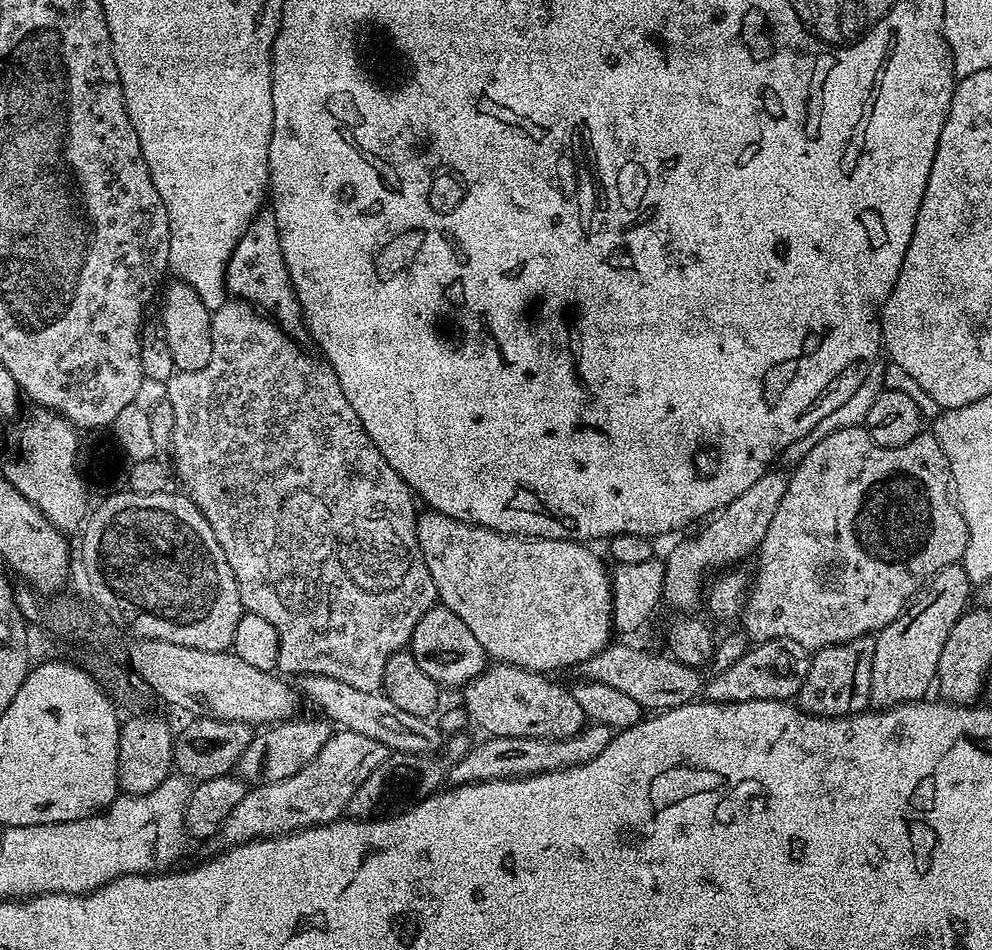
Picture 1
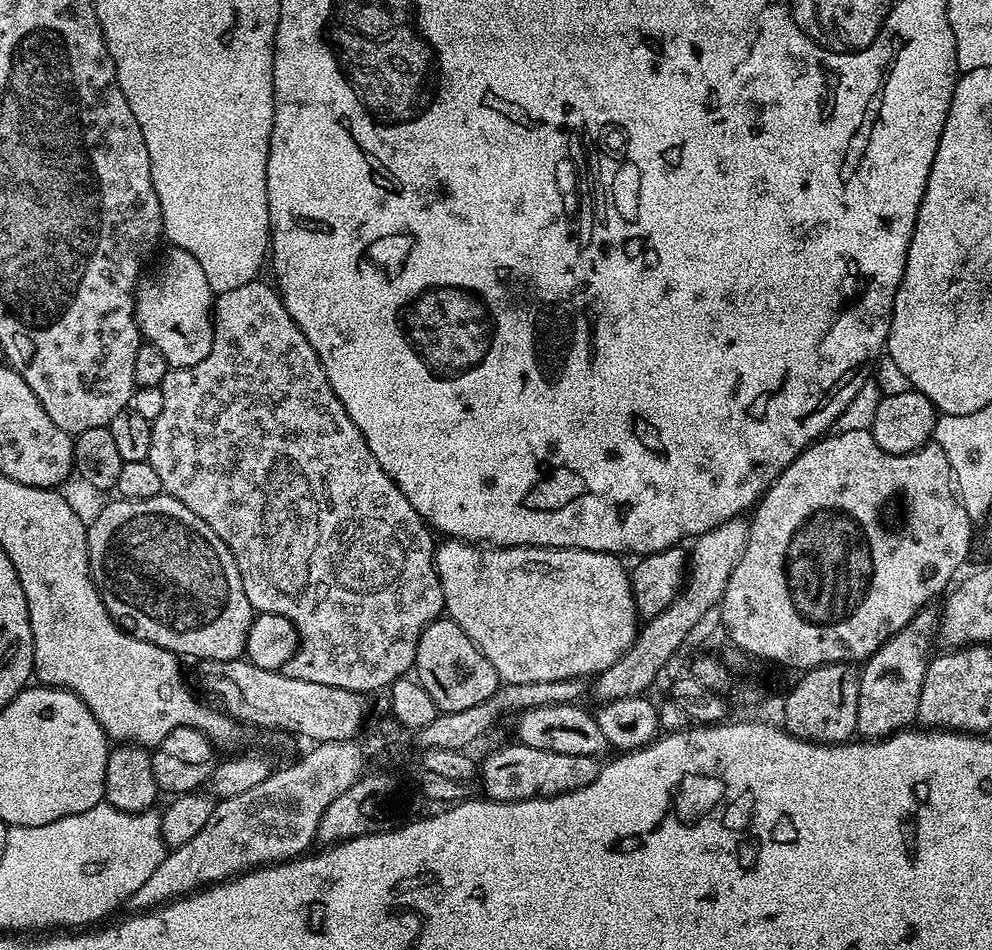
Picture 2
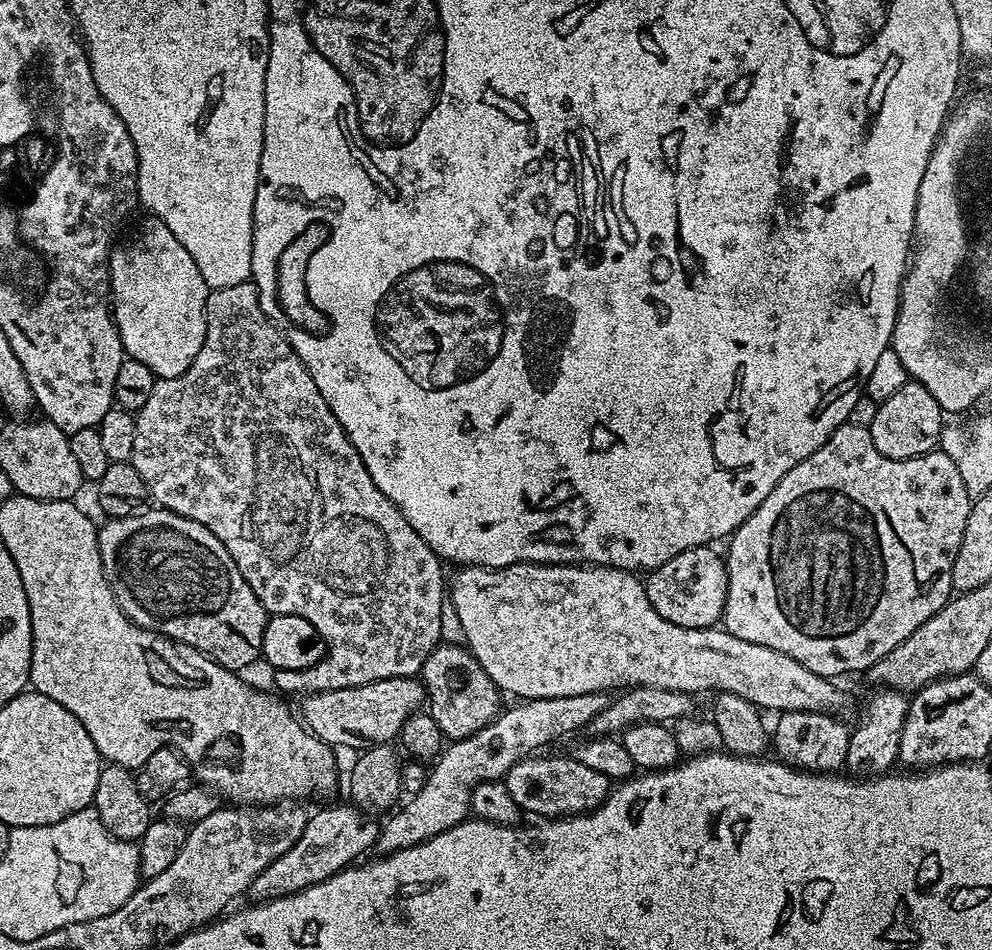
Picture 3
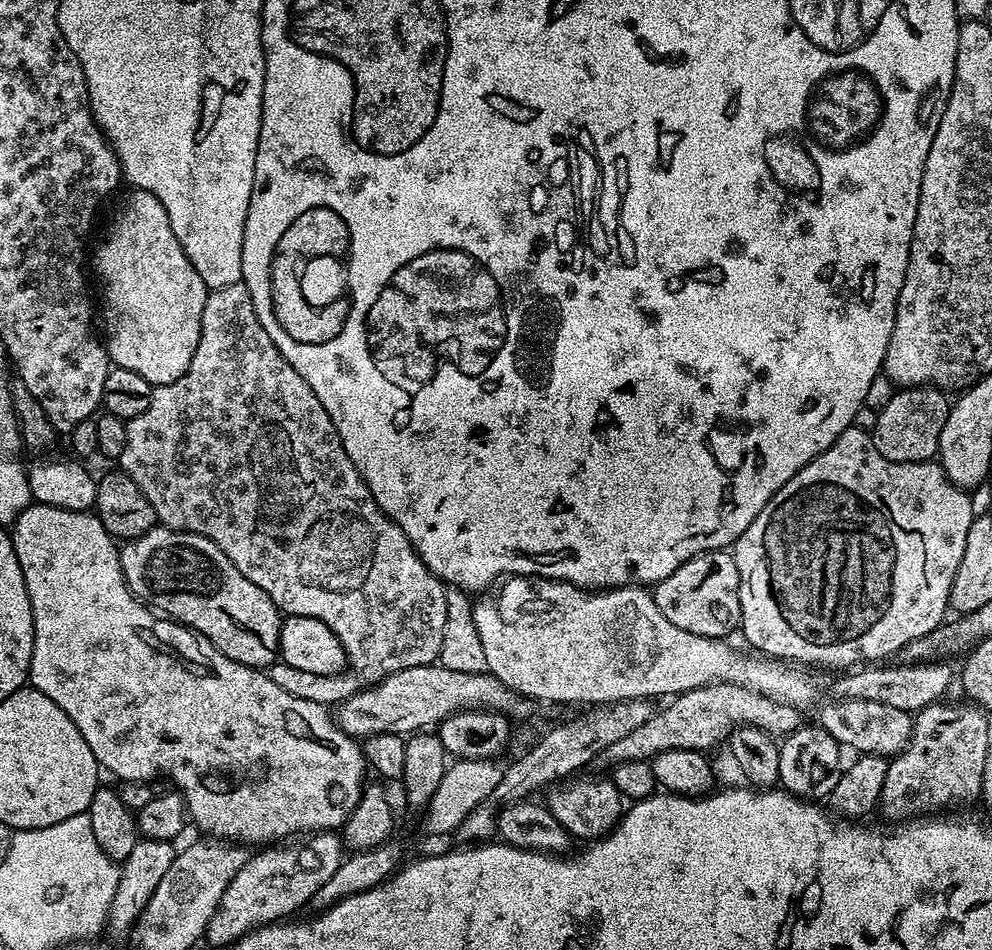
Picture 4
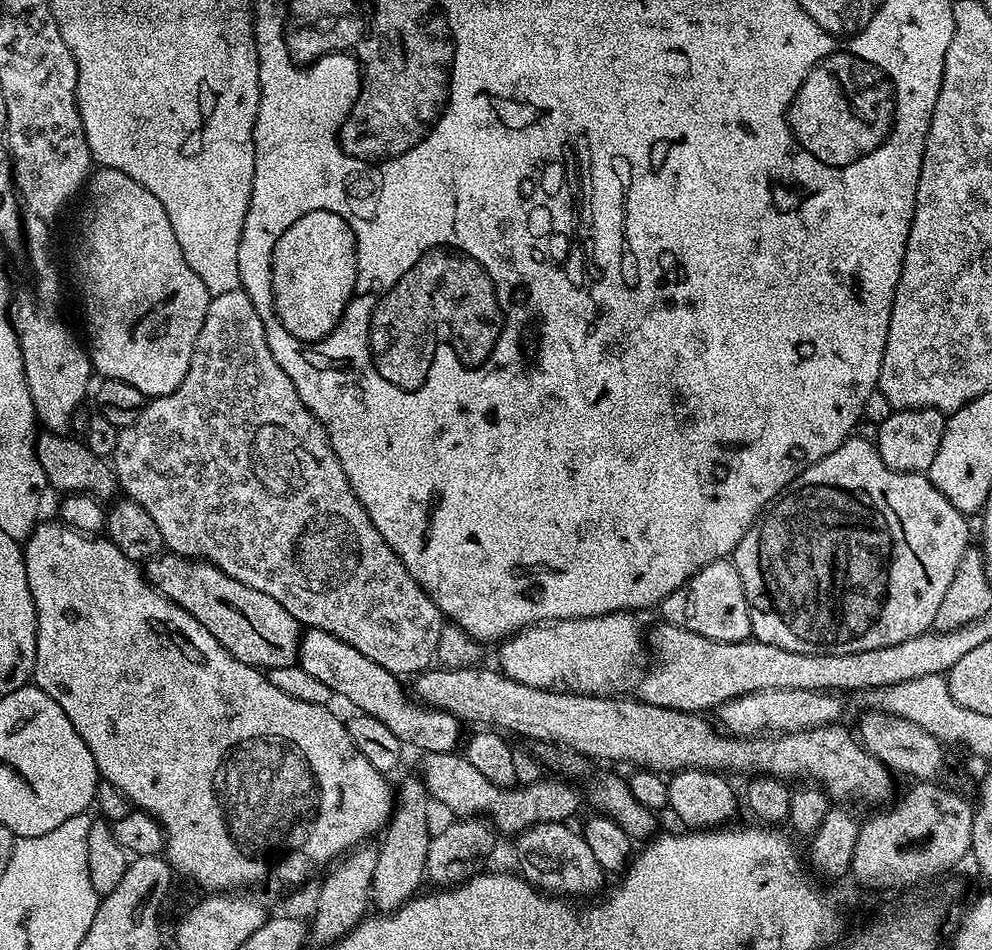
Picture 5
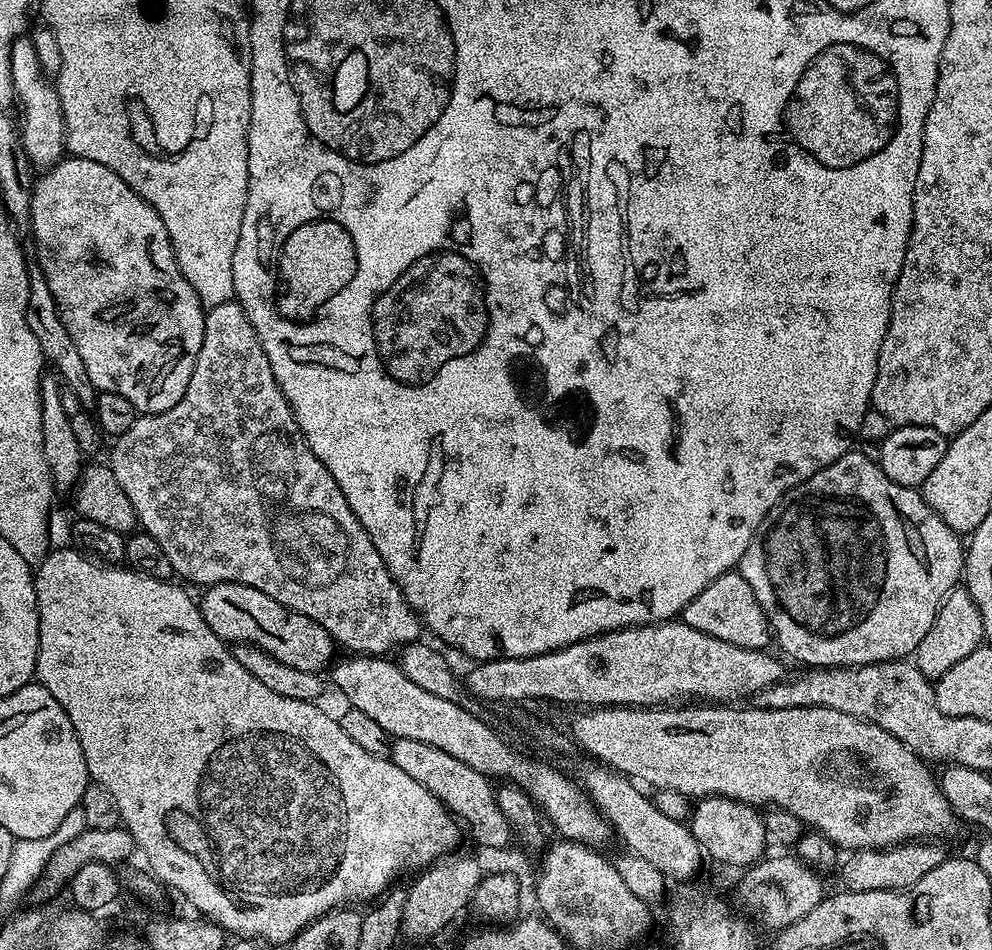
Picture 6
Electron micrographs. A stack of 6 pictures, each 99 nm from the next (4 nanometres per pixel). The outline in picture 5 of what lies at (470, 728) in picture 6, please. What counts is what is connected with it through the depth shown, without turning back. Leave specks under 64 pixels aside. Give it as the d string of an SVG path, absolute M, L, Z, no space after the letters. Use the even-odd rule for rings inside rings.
M309 627L301 635L298 667L306 670L312 680L322 682L322 686L337 697L349 700L356 707L354 709L357 713L373 716L382 722L409 749L420 748L421 753L455 752L461 743L462 721L457 716L421 704L409 693L408 697L400 685L403 684L401 677L378 666L378 662L366 658L366 654L360 653L350 643L340 641L326 630Z

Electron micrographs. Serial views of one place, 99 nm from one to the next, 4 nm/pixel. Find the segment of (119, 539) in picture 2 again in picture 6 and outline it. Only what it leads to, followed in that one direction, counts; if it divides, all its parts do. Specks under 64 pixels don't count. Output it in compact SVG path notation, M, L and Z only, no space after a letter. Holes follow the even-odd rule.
M210 584L203 589L204 597L199 597L200 613L214 630L219 640L233 645L251 644L265 652L272 660L282 662L294 670L323 673L333 663L338 644L332 636L310 617L287 609L274 598L256 590L252 586L240 584Z

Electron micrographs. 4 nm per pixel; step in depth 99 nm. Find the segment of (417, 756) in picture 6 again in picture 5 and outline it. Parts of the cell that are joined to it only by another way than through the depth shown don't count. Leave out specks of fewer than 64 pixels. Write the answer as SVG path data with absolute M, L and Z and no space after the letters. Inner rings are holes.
M459 751L423 753L419 771L428 788L428 795L444 808L449 808L456 818L484 818L489 812L490 823L501 837L515 838L536 824L571 821L571 816L580 808L580 792L575 783L564 778L558 780L532 780L528 785L514 788L499 788L490 778L480 773Z

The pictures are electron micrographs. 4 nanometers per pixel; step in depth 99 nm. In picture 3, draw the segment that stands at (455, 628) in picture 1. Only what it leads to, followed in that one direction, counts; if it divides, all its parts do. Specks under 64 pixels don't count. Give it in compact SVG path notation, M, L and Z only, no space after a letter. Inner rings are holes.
M437 644L422 669L426 711L434 718L434 722L438 722L438 730L442 735L452 742L478 734L487 724L494 723L502 711L502 693L490 674L482 670L478 658L474 658L467 647L457 644Z

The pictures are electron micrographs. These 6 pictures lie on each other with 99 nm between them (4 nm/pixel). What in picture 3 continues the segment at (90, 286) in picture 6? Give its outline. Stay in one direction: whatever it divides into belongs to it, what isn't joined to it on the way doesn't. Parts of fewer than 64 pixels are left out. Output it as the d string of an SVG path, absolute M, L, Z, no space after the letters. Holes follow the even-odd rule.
M159 222L151 223L129 244L121 243L113 247L112 256L108 260L110 303L125 353L131 359L142 362L142 366L150 366L157 378L165 380L182 375L194 362L194 358L198 358L198 350L202 350L202 342L206 338L204 307L210 289L198 266L194 266L194 258L190 258L186 246L182 246L182 242L170 234L170 226Z

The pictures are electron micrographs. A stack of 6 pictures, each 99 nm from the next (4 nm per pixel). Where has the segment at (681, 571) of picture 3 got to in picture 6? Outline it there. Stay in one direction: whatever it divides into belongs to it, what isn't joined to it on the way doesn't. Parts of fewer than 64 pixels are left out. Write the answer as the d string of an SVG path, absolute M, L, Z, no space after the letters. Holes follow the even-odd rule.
M736 570L714 578L714 582L710 582L710 586L706 586L706 590L694 598L694 602L684 607L682 619L684 623L694 626L694 630L722 638L722 642L730 642L730 646L764 650L774 640L768 615L760 608L758 598L754 598L754 590L750 590L746 578L742 578Z

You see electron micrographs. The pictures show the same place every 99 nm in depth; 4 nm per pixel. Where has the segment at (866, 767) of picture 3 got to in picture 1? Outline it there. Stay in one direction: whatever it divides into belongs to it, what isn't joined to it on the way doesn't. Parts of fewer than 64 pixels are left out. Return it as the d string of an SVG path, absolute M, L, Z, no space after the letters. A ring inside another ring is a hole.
M959 563L946 566L933 574L932 579L916 593L908 607L900 613L894 622L887 624L881 632L875 633L874 670L870 670L871 703L877 709L892 708L896 704L909 704L911 700L923 700L933 691L937 683L936 671L938 658L942 658L942 646L946 646L946 638L950 638L950 630L954 630L954 622L969 607L970 599L974 596L972 579Z

